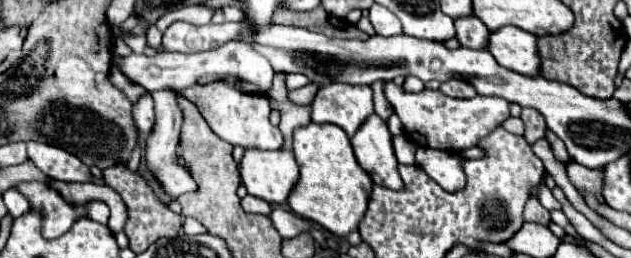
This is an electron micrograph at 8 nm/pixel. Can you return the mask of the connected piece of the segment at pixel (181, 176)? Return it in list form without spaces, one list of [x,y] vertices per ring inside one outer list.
[[[153,92],[151,96],[155,100],[155,124],[153,124],[151,134],[147,136],[147,146],[145,146],[147,168],[157,178],[157,182],[161,184],[161,188],[167,196],[179,198],[181,194],[193,192],[197,188],[191,174],[179,164],[179,156],[177,156],[179,130],[181,130],[181,122],[183,122],[181,120],[181,110],[177,106],[177,100],[175,100],[173,92]]]

